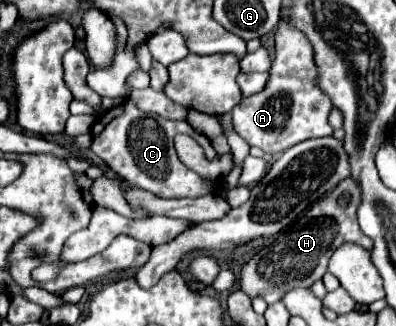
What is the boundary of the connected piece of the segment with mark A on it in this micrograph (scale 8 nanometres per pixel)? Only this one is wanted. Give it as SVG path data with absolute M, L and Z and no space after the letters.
M280 19L274 39L276 57L266 87L256 95L244 97L232 111L234 131L248 145L260 147L264 153L270 155L278 155L288 147L312 137L328 137L334 131L328 123L332 101L318 85L318 69L314 63L312 43L286 19Z

